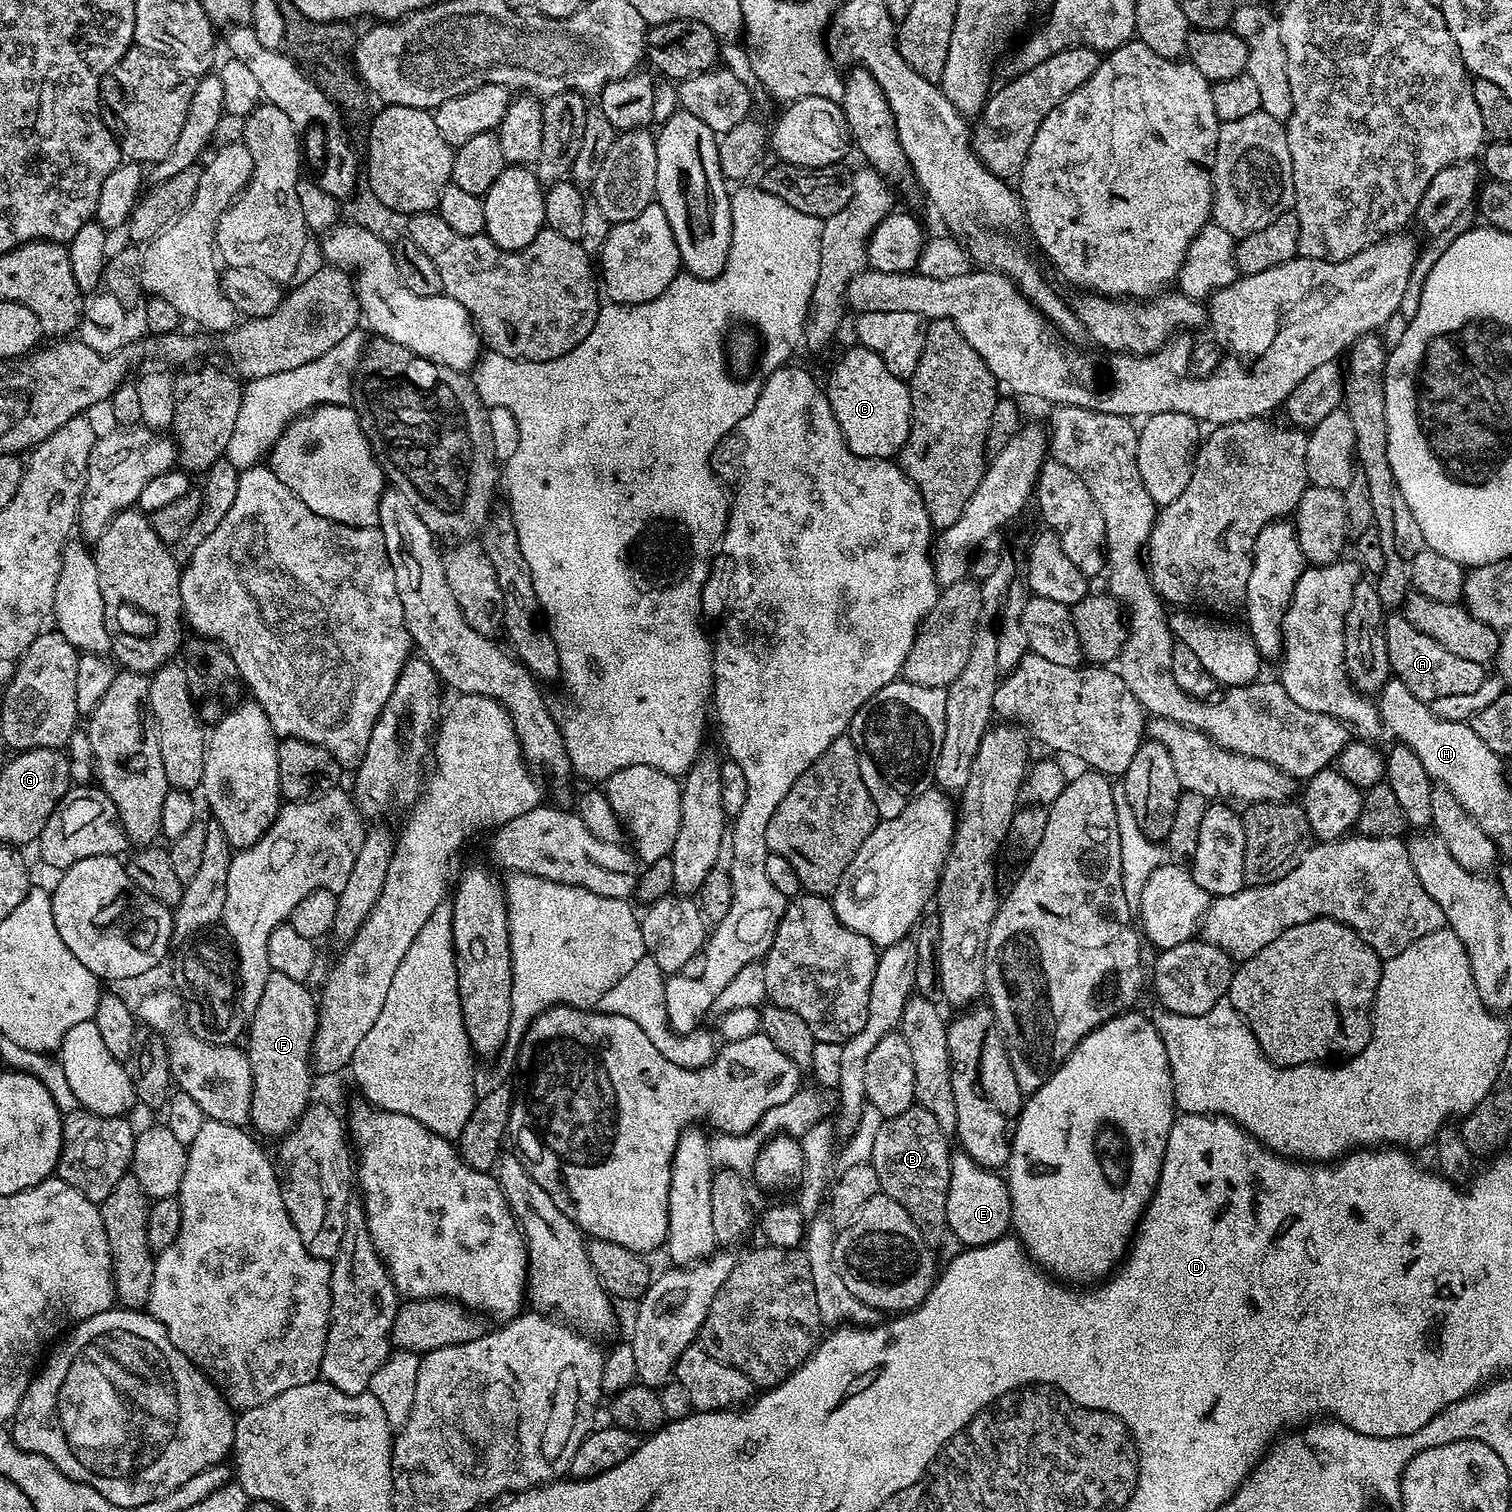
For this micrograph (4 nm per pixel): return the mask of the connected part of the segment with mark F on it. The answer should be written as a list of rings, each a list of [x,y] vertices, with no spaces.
[[[273,971],[270,978],[266,978],[266,987],[258,1001],[258,1010],[254,1010],[254,1018],[246,1024],[246,1051],[252,1075],[250,1124],[261,1137],[284,1137],[296,1125],[298,1118],[302,1118],[313,1099],[314,1069],[311,1058],[318,1000],[308,986],[307,983]]]

